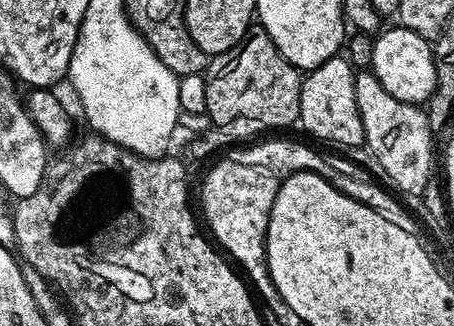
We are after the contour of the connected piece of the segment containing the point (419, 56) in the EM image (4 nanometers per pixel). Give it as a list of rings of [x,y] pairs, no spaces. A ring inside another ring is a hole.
[[[400,26],[389,29],[386,27],[377,32],[373,40],[371,71],[383,86],[383,90],[391,94],[391,98],[399,98],[399,102],[408,104],[424,105],[437,85],[434,45],[419,34],[415,34],[415,30],[407,30]]]

